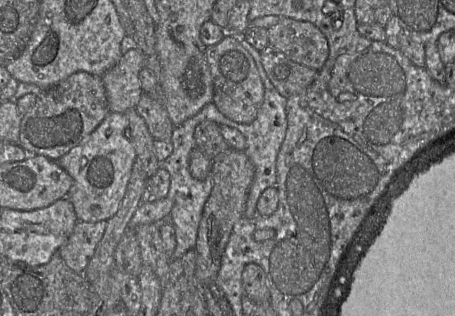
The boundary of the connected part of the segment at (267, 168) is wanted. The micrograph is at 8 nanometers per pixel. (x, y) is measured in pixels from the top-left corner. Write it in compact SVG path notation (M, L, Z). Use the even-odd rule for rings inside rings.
M241 38L240 40L241 45L250 53L254 59L259 76L264 85L263 103L257 112L255 120L250 124L241 124L232 121L232 123L235 124L235 129L240 130L240 133L245 137L247 144L245 153L250 158L255 167L255 176L248 193L244 216L247 218L256 218L259 216L257 211L257 202L259 197L265 189L269 187L275 187L277 183L276 160L287 131L287 98L280 95L272 82L269 80L261 62L260 52L253 46L249 45L246 40Z

